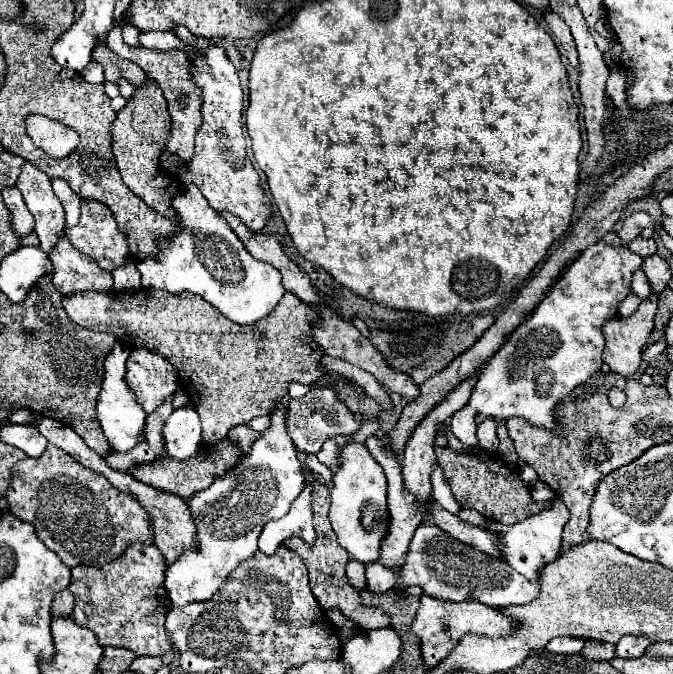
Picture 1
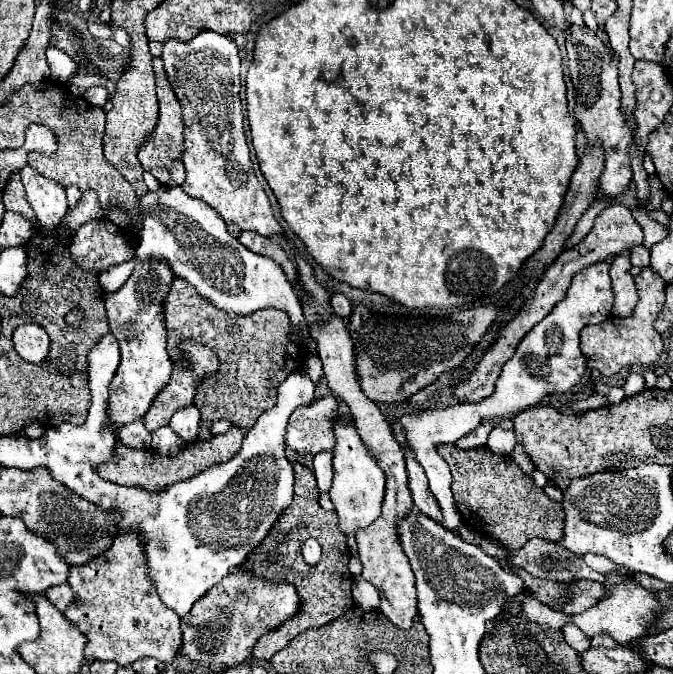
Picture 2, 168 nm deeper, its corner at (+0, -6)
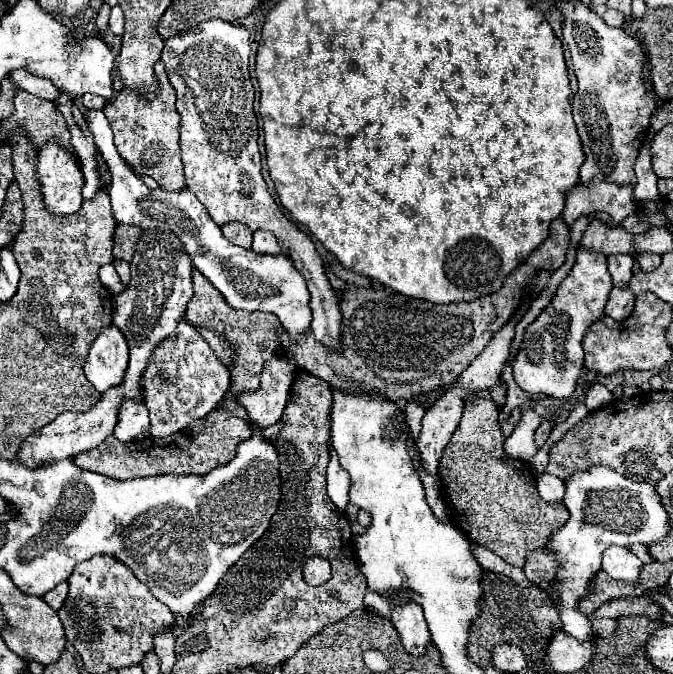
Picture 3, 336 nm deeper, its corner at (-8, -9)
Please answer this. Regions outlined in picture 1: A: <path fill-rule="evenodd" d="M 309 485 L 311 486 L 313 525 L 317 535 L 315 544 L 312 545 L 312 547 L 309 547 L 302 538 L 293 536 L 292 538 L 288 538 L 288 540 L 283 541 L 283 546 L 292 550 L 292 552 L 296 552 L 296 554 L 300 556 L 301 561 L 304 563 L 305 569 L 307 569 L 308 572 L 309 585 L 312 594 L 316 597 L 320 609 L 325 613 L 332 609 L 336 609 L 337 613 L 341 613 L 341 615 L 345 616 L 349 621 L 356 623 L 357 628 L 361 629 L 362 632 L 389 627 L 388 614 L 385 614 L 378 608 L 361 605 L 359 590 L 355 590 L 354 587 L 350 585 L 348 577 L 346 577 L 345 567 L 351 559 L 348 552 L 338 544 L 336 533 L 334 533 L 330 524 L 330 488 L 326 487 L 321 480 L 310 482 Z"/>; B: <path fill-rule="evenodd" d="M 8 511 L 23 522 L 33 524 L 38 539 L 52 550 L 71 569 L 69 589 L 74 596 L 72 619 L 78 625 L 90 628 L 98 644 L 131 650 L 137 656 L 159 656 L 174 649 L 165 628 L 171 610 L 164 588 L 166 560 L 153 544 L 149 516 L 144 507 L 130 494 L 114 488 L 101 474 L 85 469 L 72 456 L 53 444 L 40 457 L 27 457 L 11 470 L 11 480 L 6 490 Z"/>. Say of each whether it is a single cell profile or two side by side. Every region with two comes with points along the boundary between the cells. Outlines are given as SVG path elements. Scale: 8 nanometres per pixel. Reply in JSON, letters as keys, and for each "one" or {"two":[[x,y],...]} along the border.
{"A":"one","B":{"two":[[152,543],[134,541],[118,557],[104,565],[81,564],[71,569]]}}

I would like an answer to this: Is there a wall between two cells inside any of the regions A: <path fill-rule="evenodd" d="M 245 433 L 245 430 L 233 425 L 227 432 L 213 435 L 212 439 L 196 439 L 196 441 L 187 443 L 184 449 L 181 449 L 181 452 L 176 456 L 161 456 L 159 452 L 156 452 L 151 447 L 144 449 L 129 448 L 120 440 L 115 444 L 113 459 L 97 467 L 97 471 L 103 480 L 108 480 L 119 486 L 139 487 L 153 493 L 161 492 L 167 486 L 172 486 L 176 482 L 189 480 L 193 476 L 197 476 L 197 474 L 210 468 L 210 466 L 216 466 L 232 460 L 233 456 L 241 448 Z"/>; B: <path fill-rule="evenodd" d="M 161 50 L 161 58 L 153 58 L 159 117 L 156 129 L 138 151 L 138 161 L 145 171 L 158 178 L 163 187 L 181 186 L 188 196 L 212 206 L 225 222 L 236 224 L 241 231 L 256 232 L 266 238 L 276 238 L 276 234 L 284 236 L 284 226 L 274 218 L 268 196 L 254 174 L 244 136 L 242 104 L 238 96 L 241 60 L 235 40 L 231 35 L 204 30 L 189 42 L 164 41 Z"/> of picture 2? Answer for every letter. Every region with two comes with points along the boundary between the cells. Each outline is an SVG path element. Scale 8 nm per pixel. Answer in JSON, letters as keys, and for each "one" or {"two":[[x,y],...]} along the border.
{"A":"one","B":{"two":[[161,58],[168,82],[182,109],[184,148],[180,158],[185,175],[181,185]]}}

